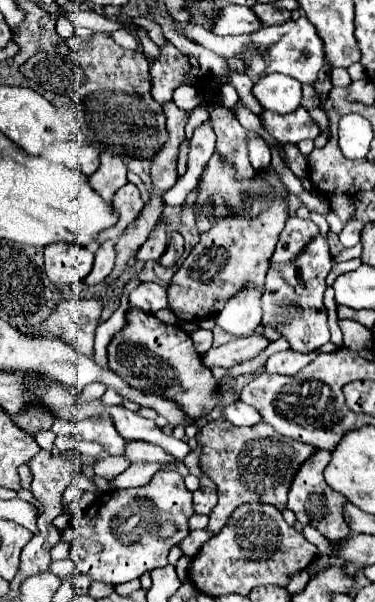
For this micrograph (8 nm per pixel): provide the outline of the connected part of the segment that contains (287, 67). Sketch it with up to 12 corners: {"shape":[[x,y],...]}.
{"shape":[[306,16],[252,36],[216,36],[190,22],[184,36],[244,56],[256,84],[270,72],[314,84],[322,40]]}

